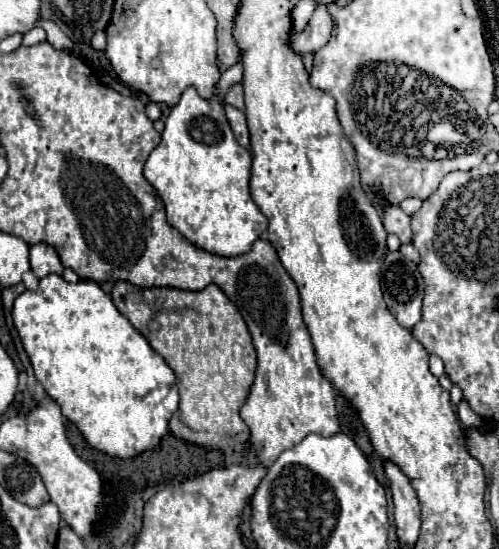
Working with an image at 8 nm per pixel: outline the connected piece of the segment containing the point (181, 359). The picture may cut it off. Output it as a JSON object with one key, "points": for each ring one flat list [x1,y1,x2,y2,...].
{"points":[[117,282,111,298,117,310,149,340,151,348,165,358,177,376,181,402,169,420,171,432,209,450,249,450,249,428,241,420,239,408,249,396,257,358,243,316,221,288,209,284,199,292,183,292]]}

